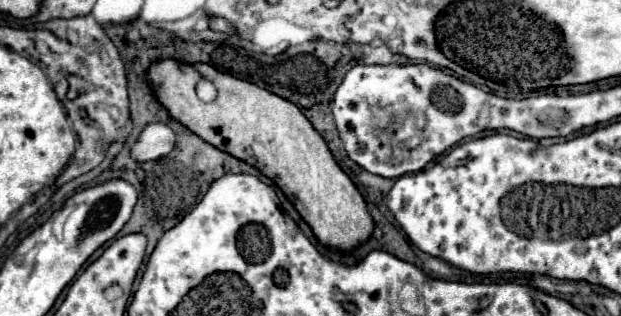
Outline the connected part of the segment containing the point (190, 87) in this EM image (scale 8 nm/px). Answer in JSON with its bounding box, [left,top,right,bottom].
[148,59,374,251]

